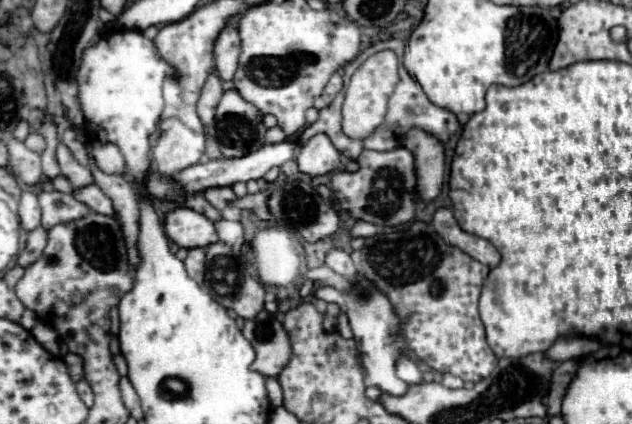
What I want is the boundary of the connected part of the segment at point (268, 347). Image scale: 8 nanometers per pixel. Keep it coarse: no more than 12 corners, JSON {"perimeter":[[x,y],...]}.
{"perimeter":[[260,311],[242,333],[254,371],[276,377],[292,353],[280,317]]}

